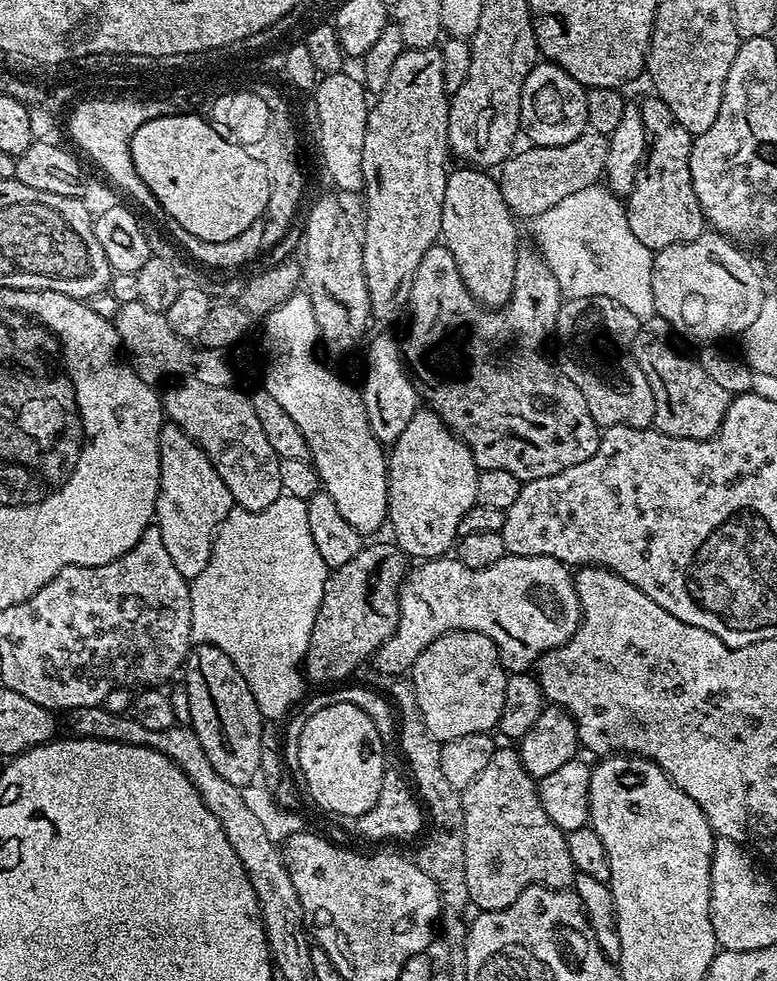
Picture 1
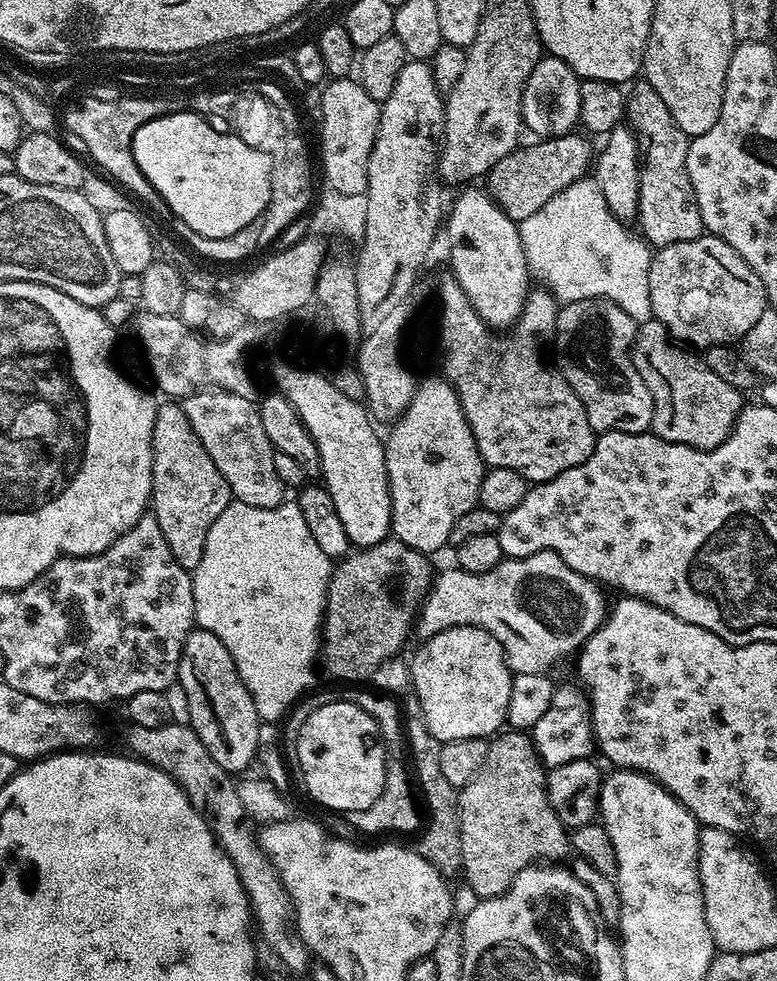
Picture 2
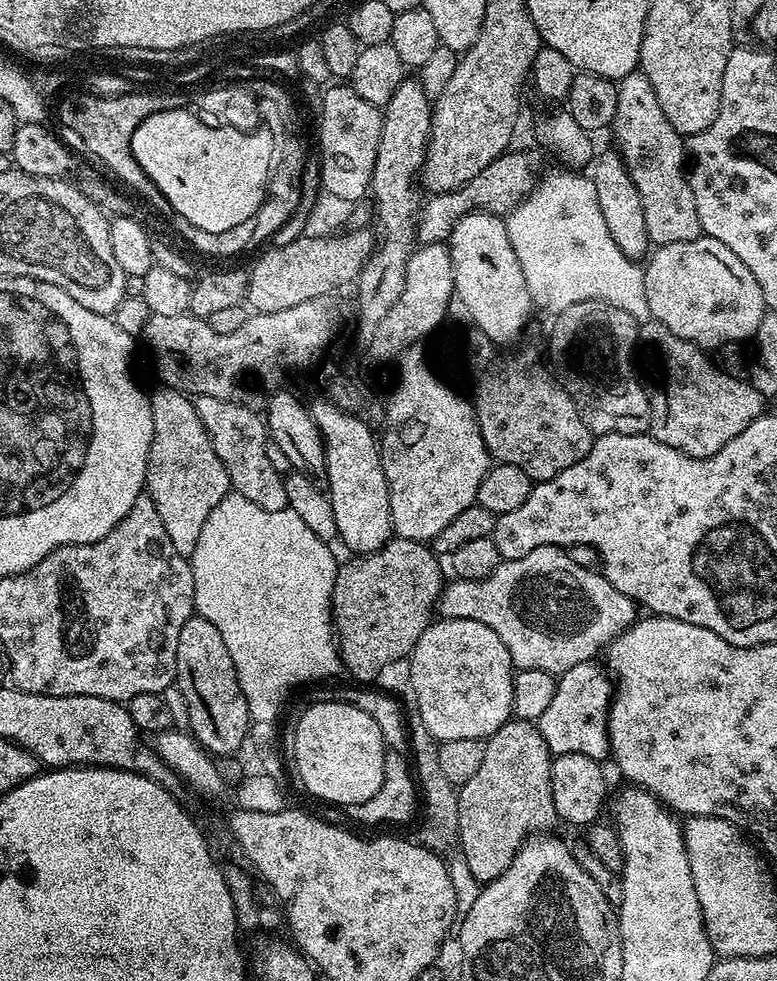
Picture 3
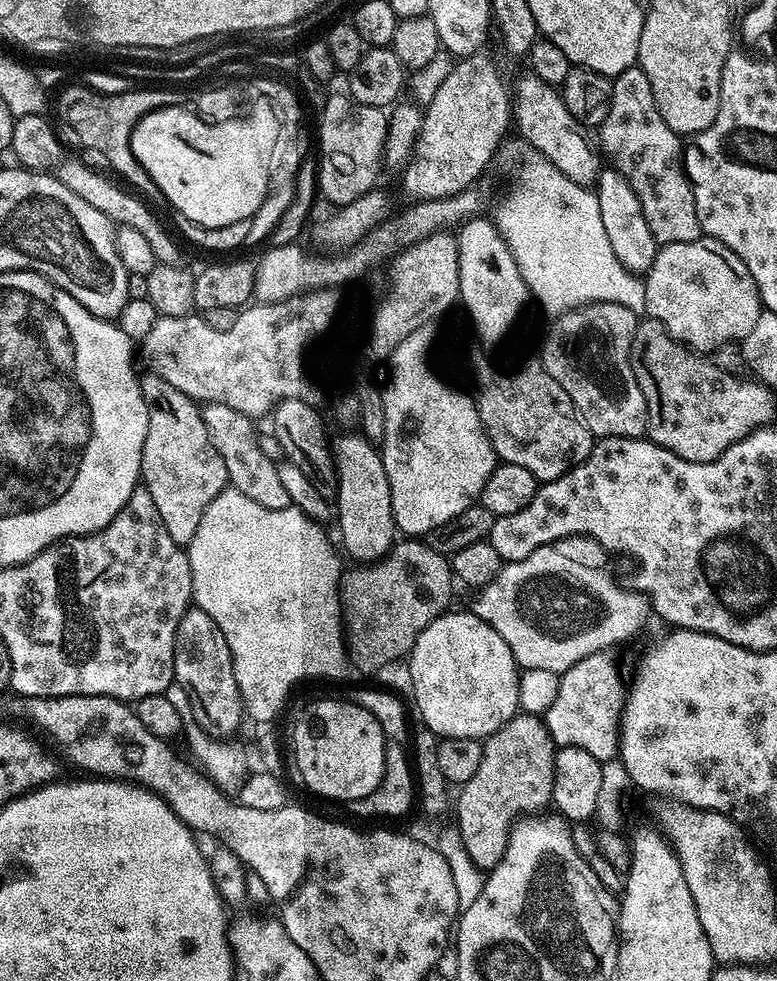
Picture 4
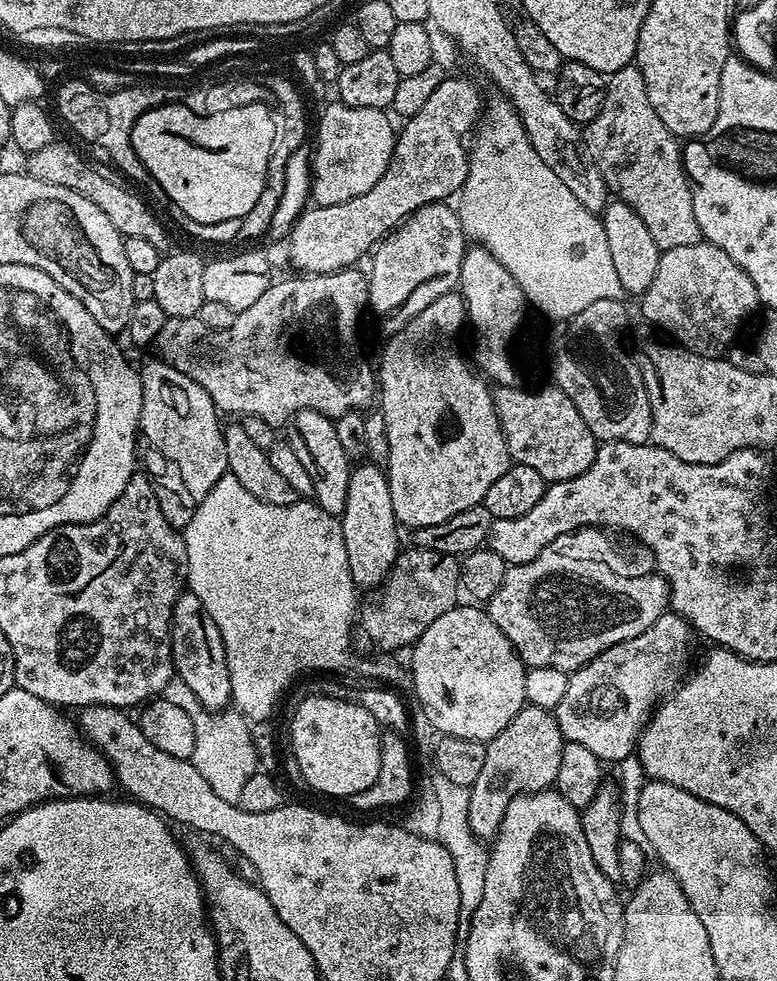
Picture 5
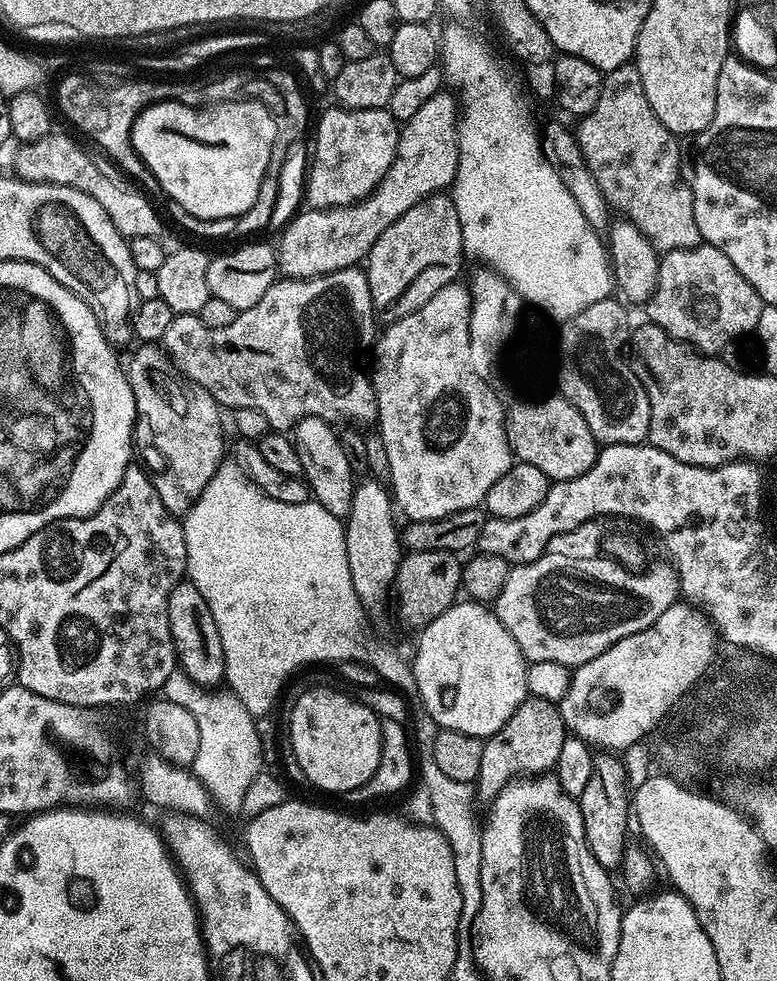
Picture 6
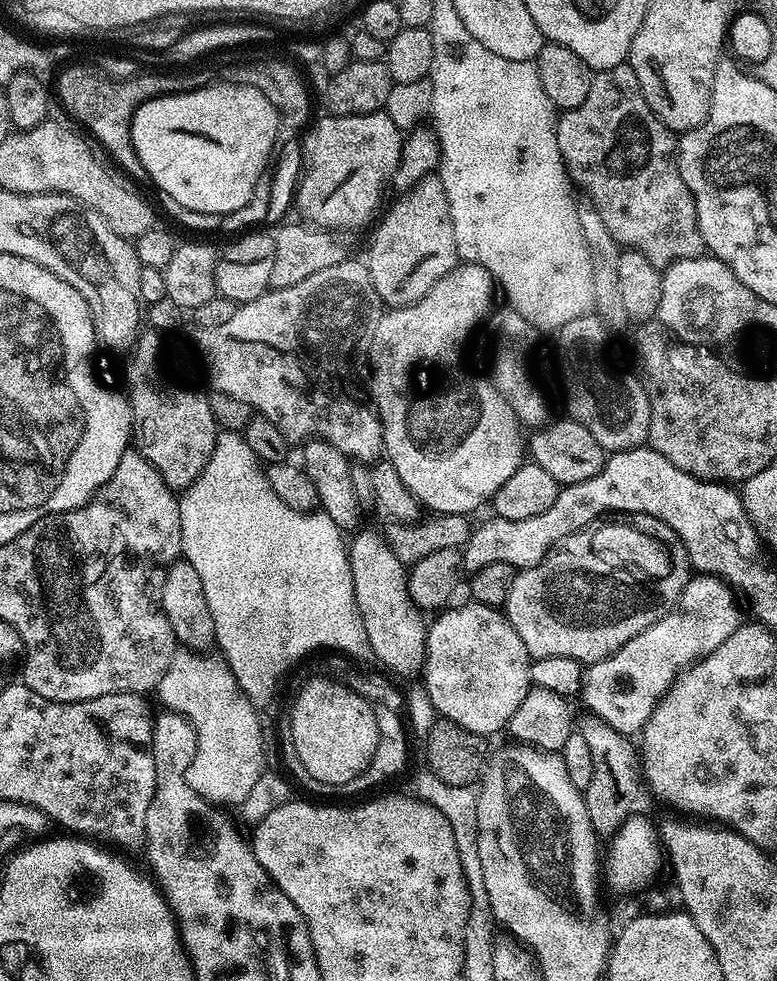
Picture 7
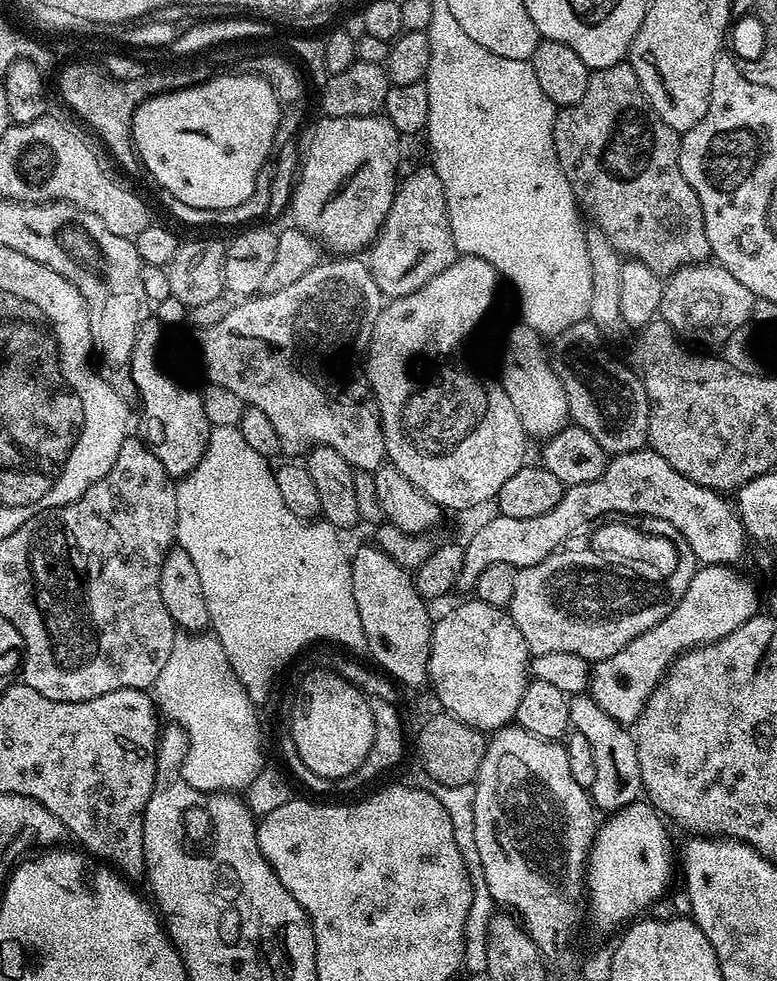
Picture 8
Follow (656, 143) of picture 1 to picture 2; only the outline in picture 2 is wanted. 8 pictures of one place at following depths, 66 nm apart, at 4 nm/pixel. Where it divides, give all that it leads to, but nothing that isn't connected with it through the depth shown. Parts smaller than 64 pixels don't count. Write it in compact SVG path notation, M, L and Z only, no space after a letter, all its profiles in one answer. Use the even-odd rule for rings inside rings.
M636 82L631 88L626 96L626 124L635 134L641 151L639 235L657 249L670 246L674 242L690 242L705 235L694 186L690 186L690 174L686 174L686 150L690 138L684 133L682 126L674 122L670 110L666 110L666 102L658 98L654 86L647 82Z

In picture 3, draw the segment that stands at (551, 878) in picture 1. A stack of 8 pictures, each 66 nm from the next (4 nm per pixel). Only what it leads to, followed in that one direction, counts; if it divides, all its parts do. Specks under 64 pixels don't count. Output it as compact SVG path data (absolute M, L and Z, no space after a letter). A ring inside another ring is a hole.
M510 719L502 725L502 727L490 737L487 737L484 749L486 755L482 758L482 766L478 770L478 774L474 774L474 778L470 778L470 782L459 785L458 791L460 797L458 798L458 826L460 827L460 835L458 837L458 850L459 855L464 858L467 866L481 885L489 884L494 878L498 878L506 870L506 866L512 864L512 859L516 857L516 851L520 849L520 845L525 840L529 839L530 834L544 834L555 824L558 824L558 817L554 810L554 798L550 790L550 770L552 769L552 751L546 746L546 738L542 738L539 727L530 720Z

